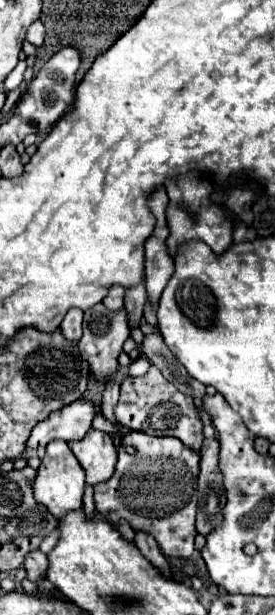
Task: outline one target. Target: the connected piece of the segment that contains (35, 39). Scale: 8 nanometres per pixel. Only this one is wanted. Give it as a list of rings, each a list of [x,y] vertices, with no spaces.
[[[36,21],[36,23],[32,23],[30,25],[30,29],[28,29],[28,33],[26,33],[26,39],[34,45],[34,47],[40,47],[42,43],[44,43],[44,25],[40,23],[40,21]]]

